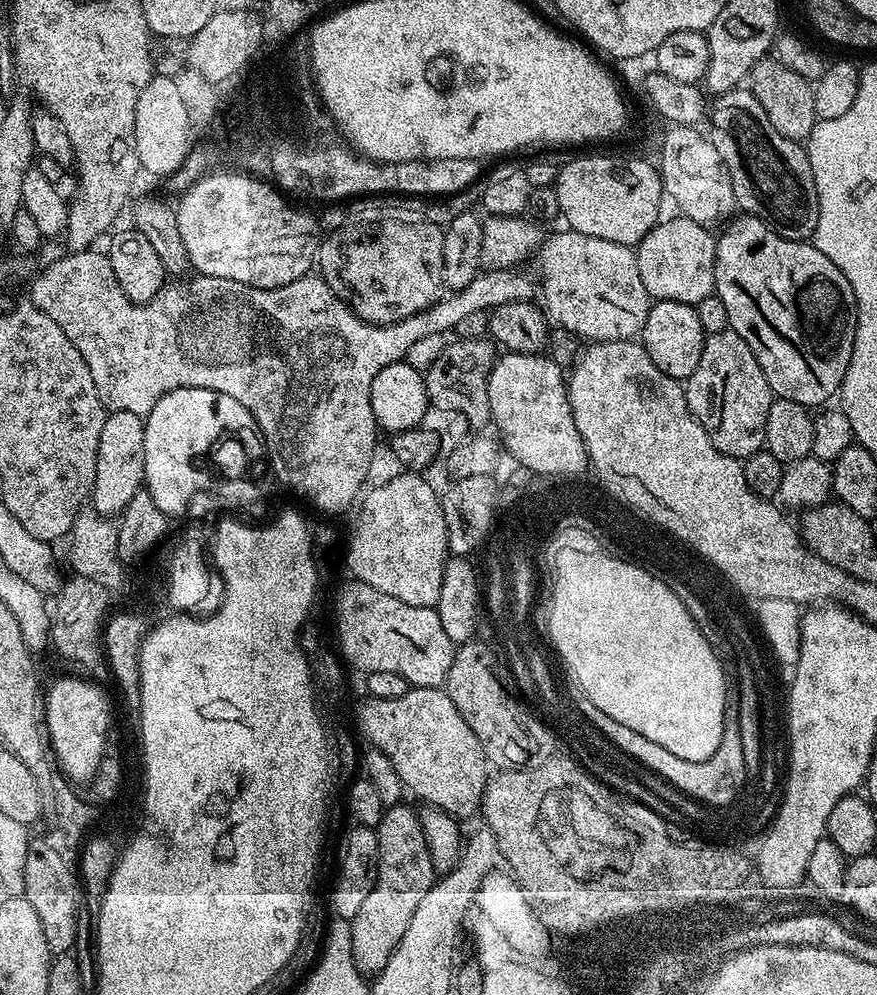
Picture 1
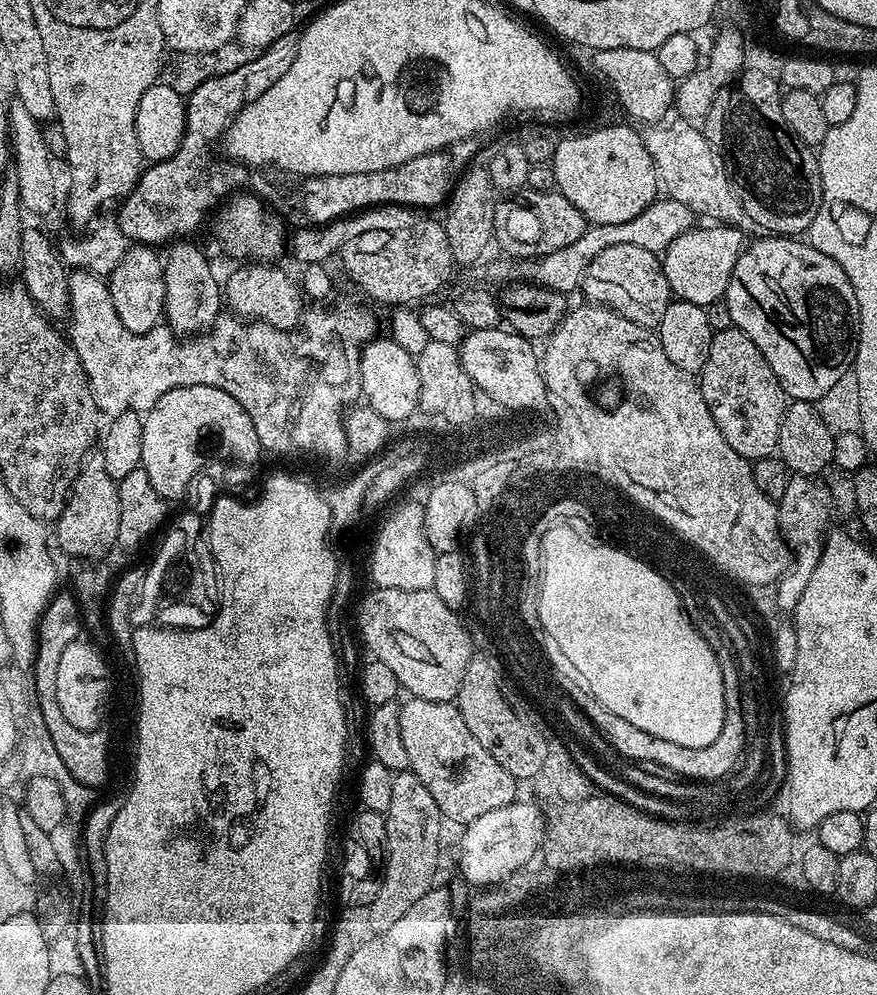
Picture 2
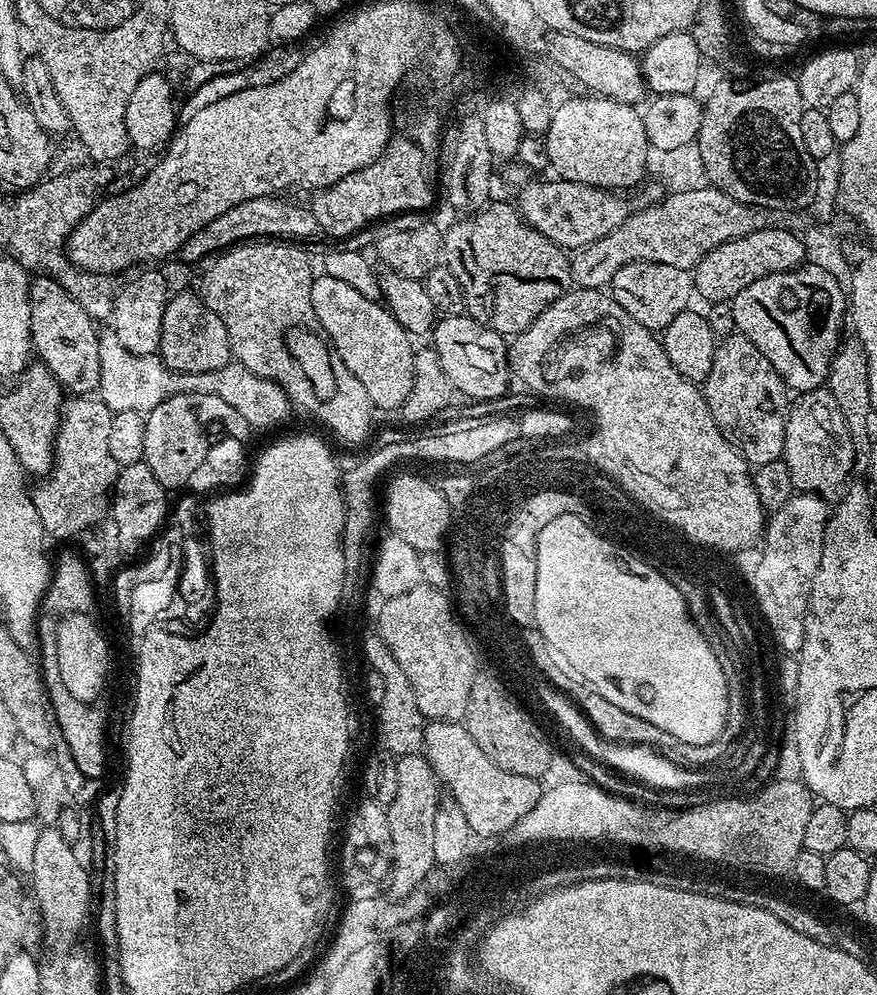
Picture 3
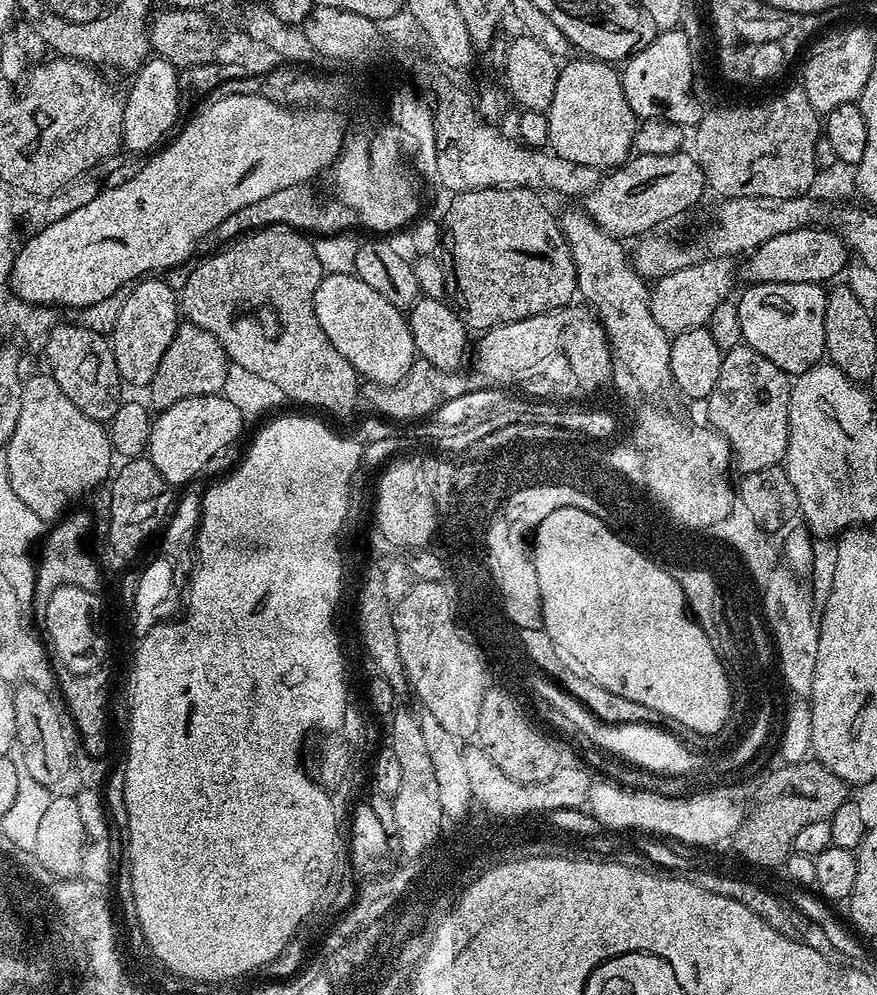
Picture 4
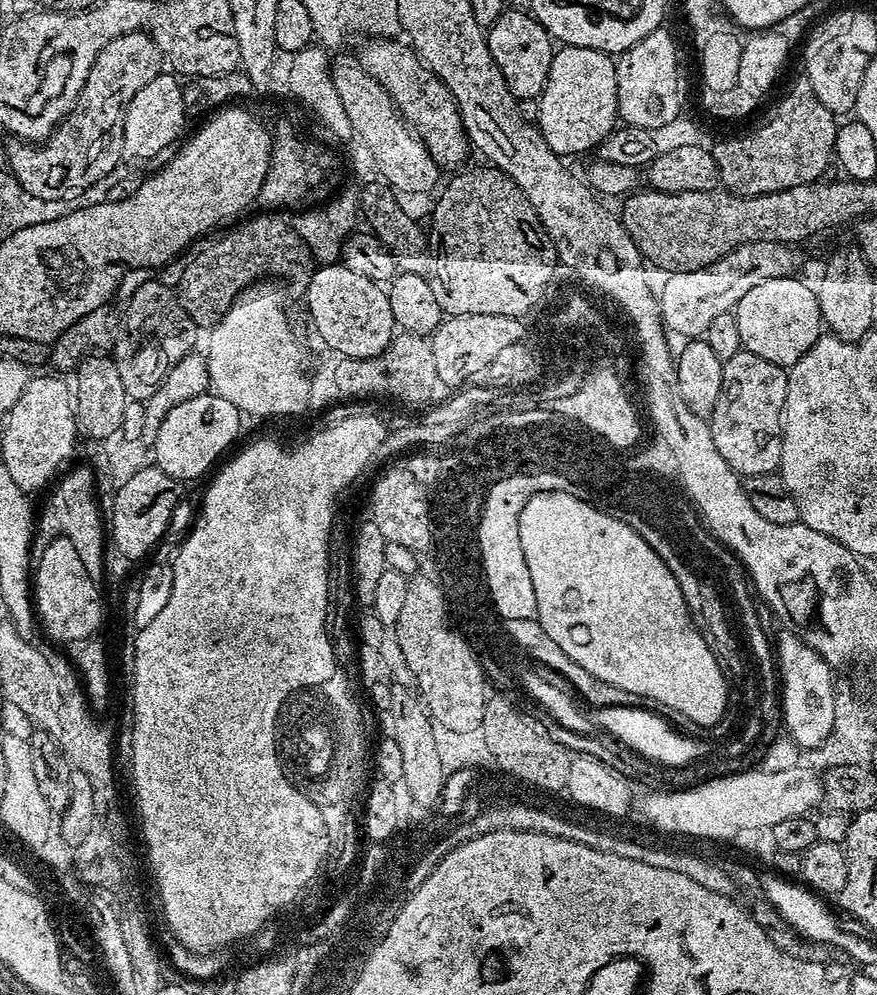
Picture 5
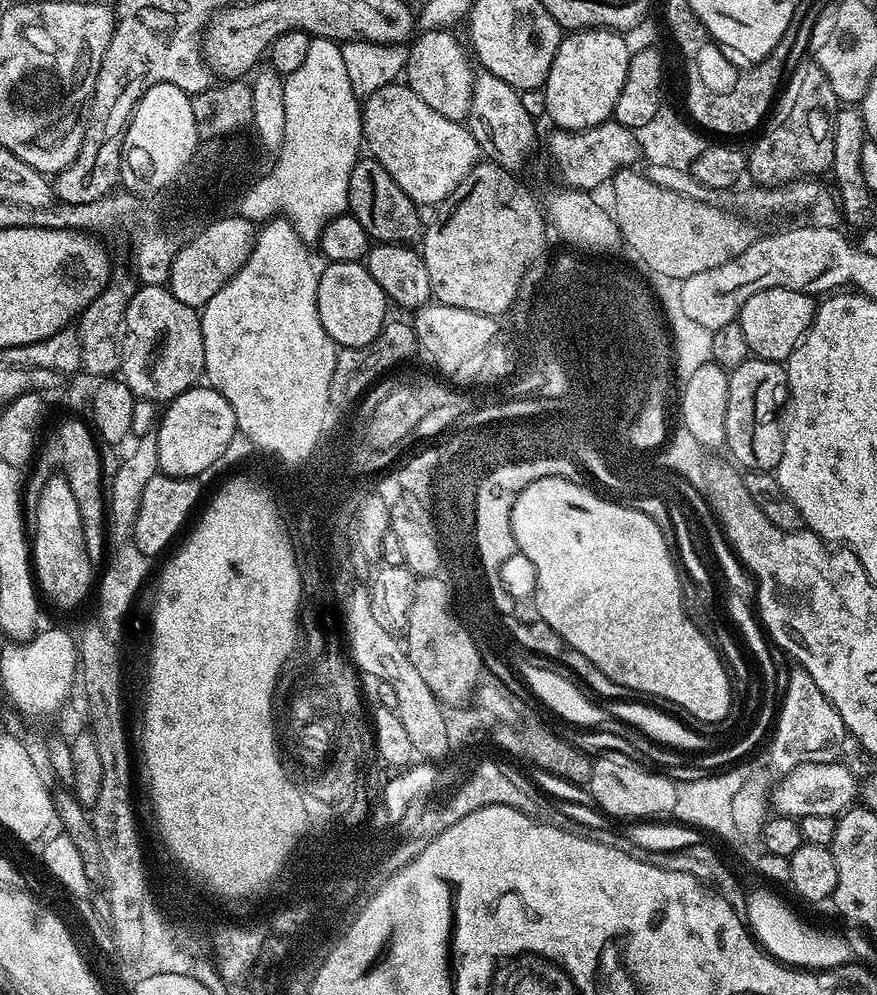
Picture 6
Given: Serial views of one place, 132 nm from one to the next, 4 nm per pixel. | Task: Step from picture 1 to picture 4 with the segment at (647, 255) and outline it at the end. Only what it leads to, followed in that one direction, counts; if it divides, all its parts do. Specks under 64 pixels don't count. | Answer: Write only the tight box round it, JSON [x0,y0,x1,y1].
[744,226,850,285]

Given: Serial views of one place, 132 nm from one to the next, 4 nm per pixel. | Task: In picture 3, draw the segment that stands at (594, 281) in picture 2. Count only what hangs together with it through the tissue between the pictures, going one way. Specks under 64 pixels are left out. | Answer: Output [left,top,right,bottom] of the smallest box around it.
[610,262,694,330]

